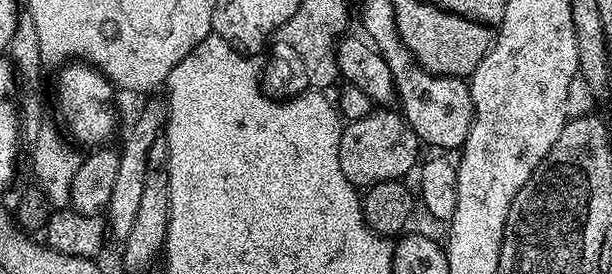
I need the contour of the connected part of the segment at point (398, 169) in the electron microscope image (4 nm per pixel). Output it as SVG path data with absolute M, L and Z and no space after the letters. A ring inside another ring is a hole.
M383 106L365 114L365 118L343 124L339 143L341 174L345 174L345 178L349 178L356 189L366 190L377 182L403 180L406 172L420 163L421 141L402 115L398 111L390 112L391 110L390 107Z

